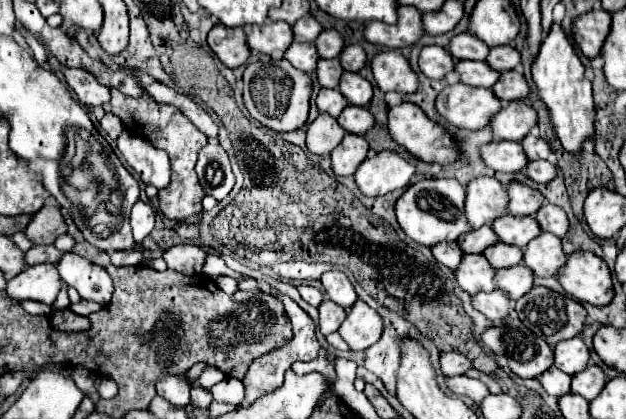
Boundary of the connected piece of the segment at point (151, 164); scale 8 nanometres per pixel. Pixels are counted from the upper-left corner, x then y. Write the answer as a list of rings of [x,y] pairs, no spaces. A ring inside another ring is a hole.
[[[122,131],[122,135],[116,139],[116,145],[124,155],[126,163],[138,173],[138,177],[146,185],[154,185],[156,189],[162,189],[168,185],[170,161],[164,151],[152,147],[142,137],[130,135],[128,131]]]

